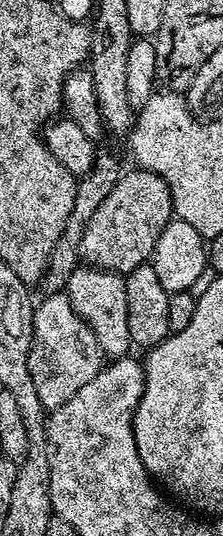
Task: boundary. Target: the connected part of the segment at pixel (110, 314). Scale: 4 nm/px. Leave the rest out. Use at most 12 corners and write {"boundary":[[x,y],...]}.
{"boundary":[[79,266],[64,289],[106,358],[131,351],[125,275]]}

